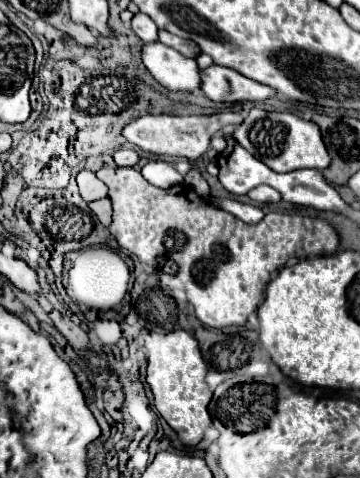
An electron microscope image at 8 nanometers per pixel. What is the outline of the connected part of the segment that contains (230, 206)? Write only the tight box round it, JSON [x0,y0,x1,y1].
[220,199,264,223]

